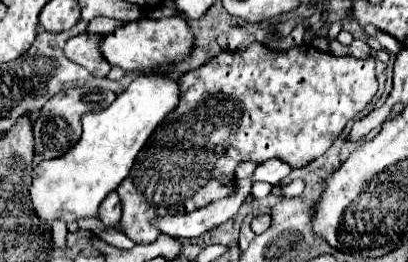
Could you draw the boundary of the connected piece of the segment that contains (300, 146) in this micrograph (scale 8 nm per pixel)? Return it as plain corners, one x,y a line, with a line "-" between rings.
252,42
252,46
248,46
246,50
230,50
230,52
228,50
222,50
208,64
200,66
198,70
192,70
192,72
180,76
180,80
178,80
178,86
180,86
180,104
154,130
154,134
150,136
150,140
146,142
146,146
136,156
134,166
132,166
128,178
116,188
116,192
120,194
120,200
122,200
122,220
120,220
120,224
124,226
126,236
132,238
136,244
150,244
150,242
154,242
160,236
160,230
156,226
150,226
150,218
164,216
164,214
188,214
188,212
194,212
194,210
198,210
198,208
202,208
202,206
206,206
206,204
210,204
210,202
214,202
218,198
228,196
234,190
234,168
240,162
266,162
270,158
284,158
284,162
288,162
290,166
304,168
310,162
314,162
316,158
320,158
332,146
332,142
342,134
344,126
354,116
358,116
364,110
364,106
374,98
374,94
378,90
378,82
376,82
376,76
374,76
374,64
376,64
376,60
372,56
368,56
364,60
358,60
358,58
352,58
352,56
338,58
338,56
320,52
316,48
312,50
312,46
300,46
300,48
292,48
292,50
274,54
264,44

